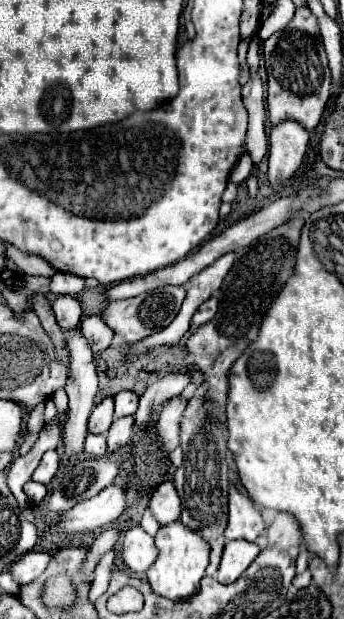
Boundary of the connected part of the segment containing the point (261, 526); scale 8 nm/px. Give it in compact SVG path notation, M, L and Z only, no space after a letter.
M233 482L229 488L229 524L225 530L227 540L249 540L255 542L255 538L265 530L265 522L261 516L261 508L249 500L247 494L243 494Z

